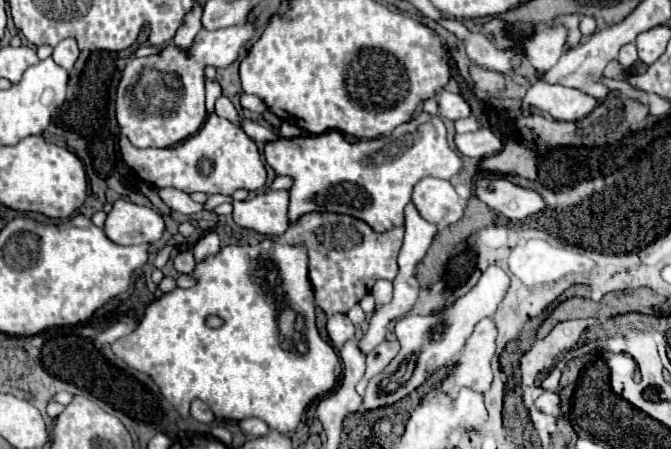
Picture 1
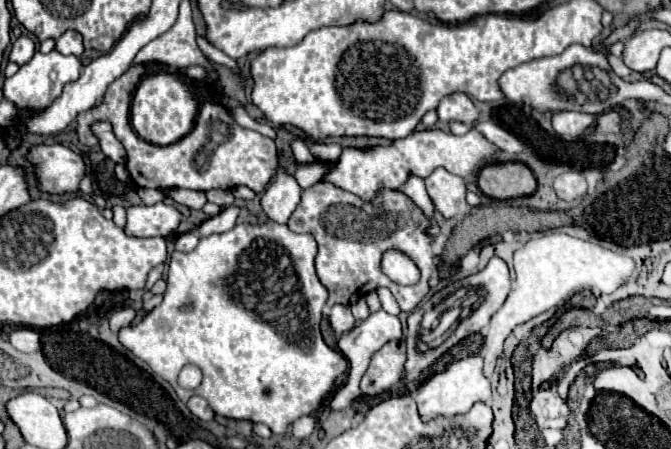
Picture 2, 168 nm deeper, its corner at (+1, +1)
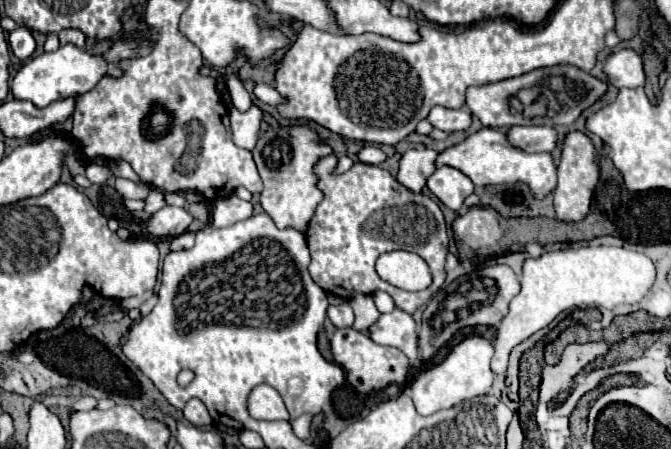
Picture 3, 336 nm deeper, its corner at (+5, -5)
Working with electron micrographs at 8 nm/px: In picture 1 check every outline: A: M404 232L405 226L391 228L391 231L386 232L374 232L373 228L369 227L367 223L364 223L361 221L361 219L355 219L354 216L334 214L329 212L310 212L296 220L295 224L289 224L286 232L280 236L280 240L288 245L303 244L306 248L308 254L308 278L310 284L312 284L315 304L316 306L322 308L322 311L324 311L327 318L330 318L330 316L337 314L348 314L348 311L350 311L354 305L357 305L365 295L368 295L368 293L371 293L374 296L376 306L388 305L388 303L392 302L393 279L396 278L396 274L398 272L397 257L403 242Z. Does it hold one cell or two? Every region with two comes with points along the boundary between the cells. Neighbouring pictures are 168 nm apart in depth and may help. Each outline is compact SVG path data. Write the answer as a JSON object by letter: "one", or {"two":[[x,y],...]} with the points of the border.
{"A":{"two":[[392,281],[380,278],[371,287],[371,292]]}}

